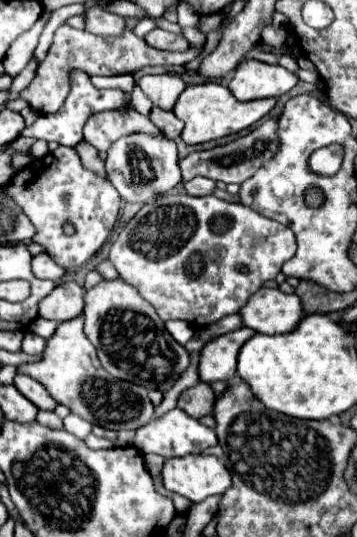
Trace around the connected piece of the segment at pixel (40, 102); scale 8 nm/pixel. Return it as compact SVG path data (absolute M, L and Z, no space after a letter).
M126 19L126 33L120 37L100 37L92 35L88 31L72 29L70 25L60 25L54 35L54 43L48 49L46 59L38 65L36 77L30 81L30 85L20 93L20 97L36 111L40 113L55 113L62 107L70 91L70 72L72 69L84 69L88 75L120 75L130 73L134 69L142 69L148 65L184 65L198 57L198 49L190 47L184 53L170 53L170 51L158 51L150 45L146 45L144 39L136 37L132 33L134 25L138 21Z

